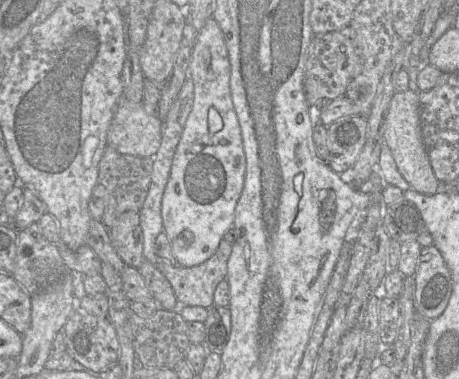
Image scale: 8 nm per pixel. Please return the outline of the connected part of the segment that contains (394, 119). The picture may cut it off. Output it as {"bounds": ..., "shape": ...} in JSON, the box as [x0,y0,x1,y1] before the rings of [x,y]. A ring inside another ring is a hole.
{"bounds":[383,89,442,195],"shape":[[[410,89],[395,92],[387,112],[383,140],[391,150],[398,171],[409,183],[411,189],[421,194],[433,195],[442,188],[434,175],[422,140],[418,92]]]}

